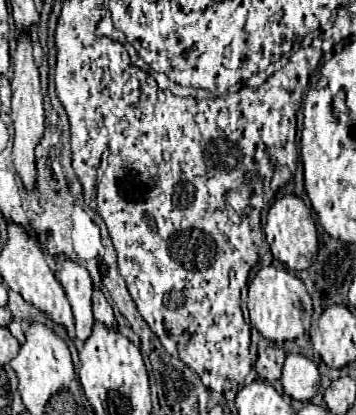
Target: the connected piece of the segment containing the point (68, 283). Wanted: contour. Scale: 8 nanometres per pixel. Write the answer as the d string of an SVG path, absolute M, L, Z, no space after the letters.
M65 254L53 256L53 264L57 264L55 276L61 282L75 316L77 338L83 342L91 334L91 324L95 322L91 312L91 292L93 292L91 276L87 268L69 260Z

